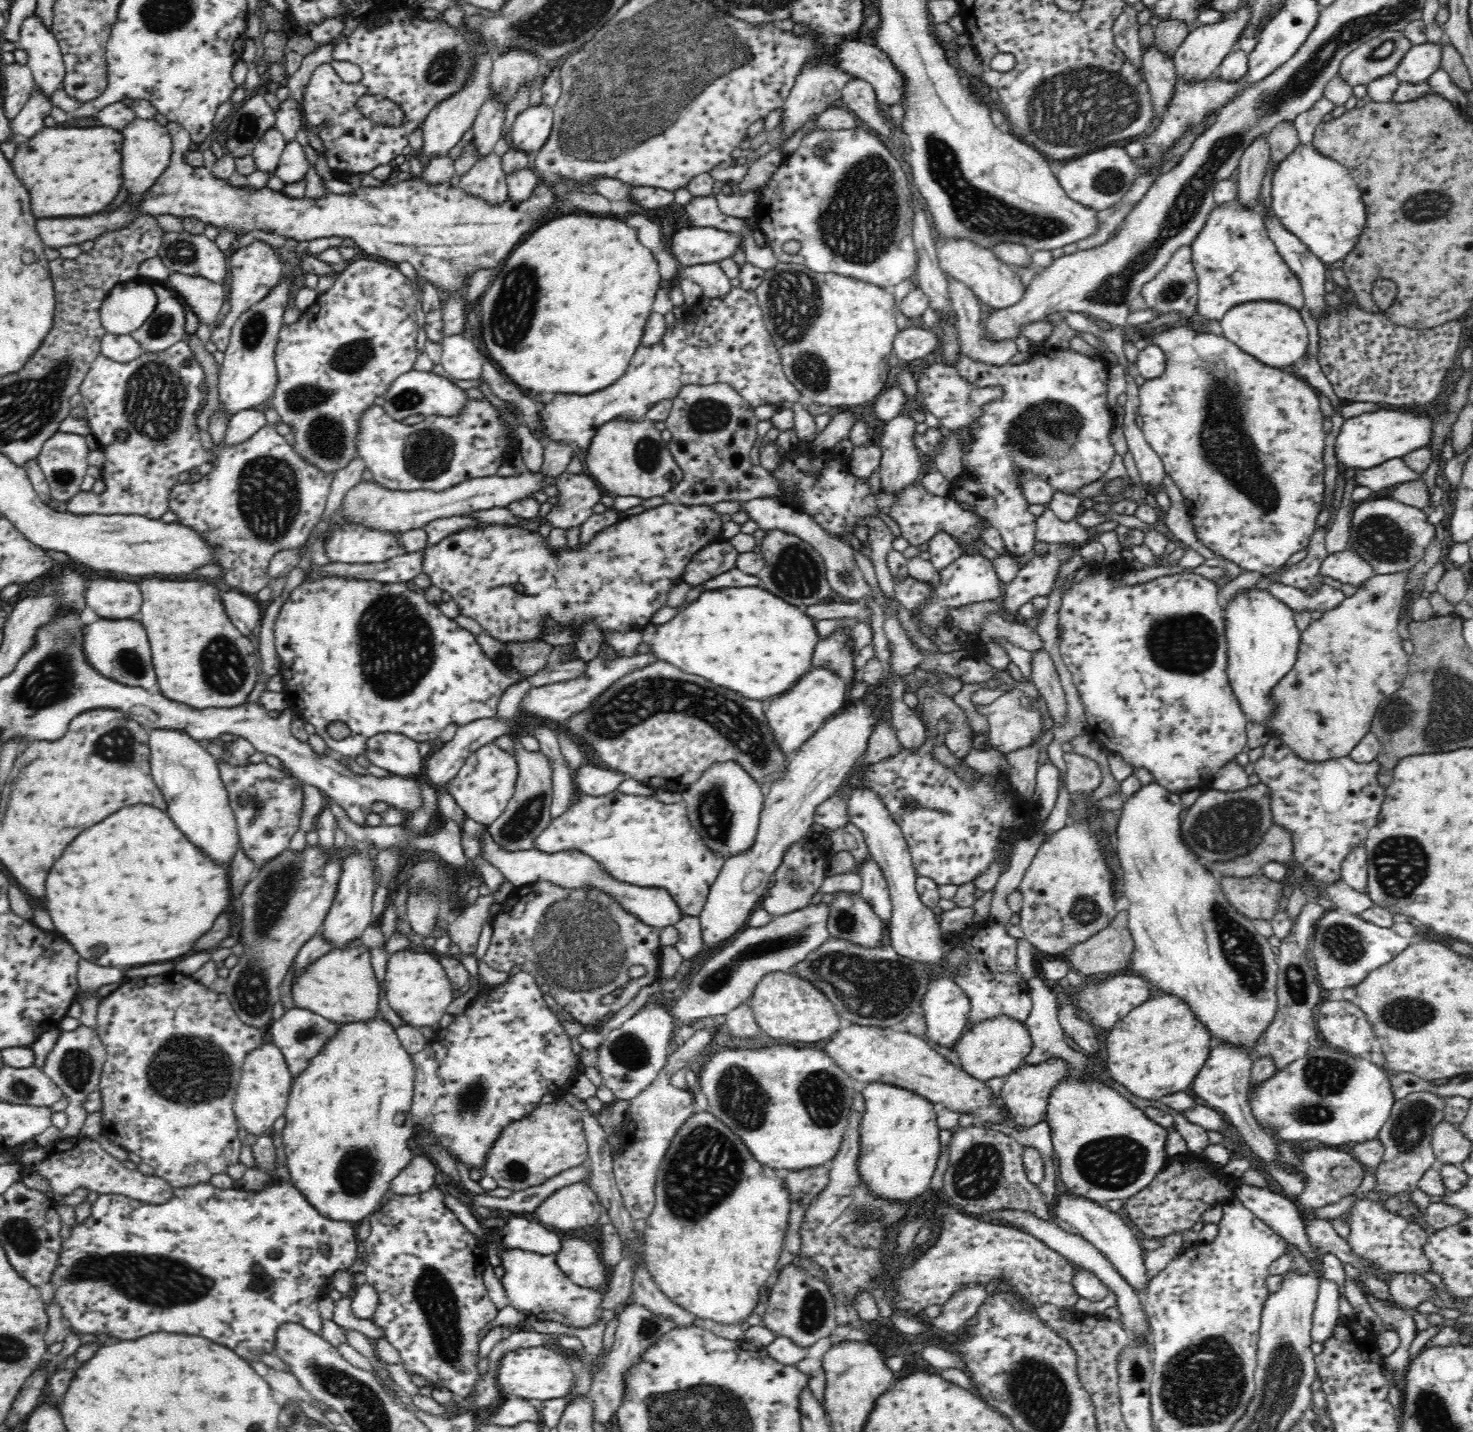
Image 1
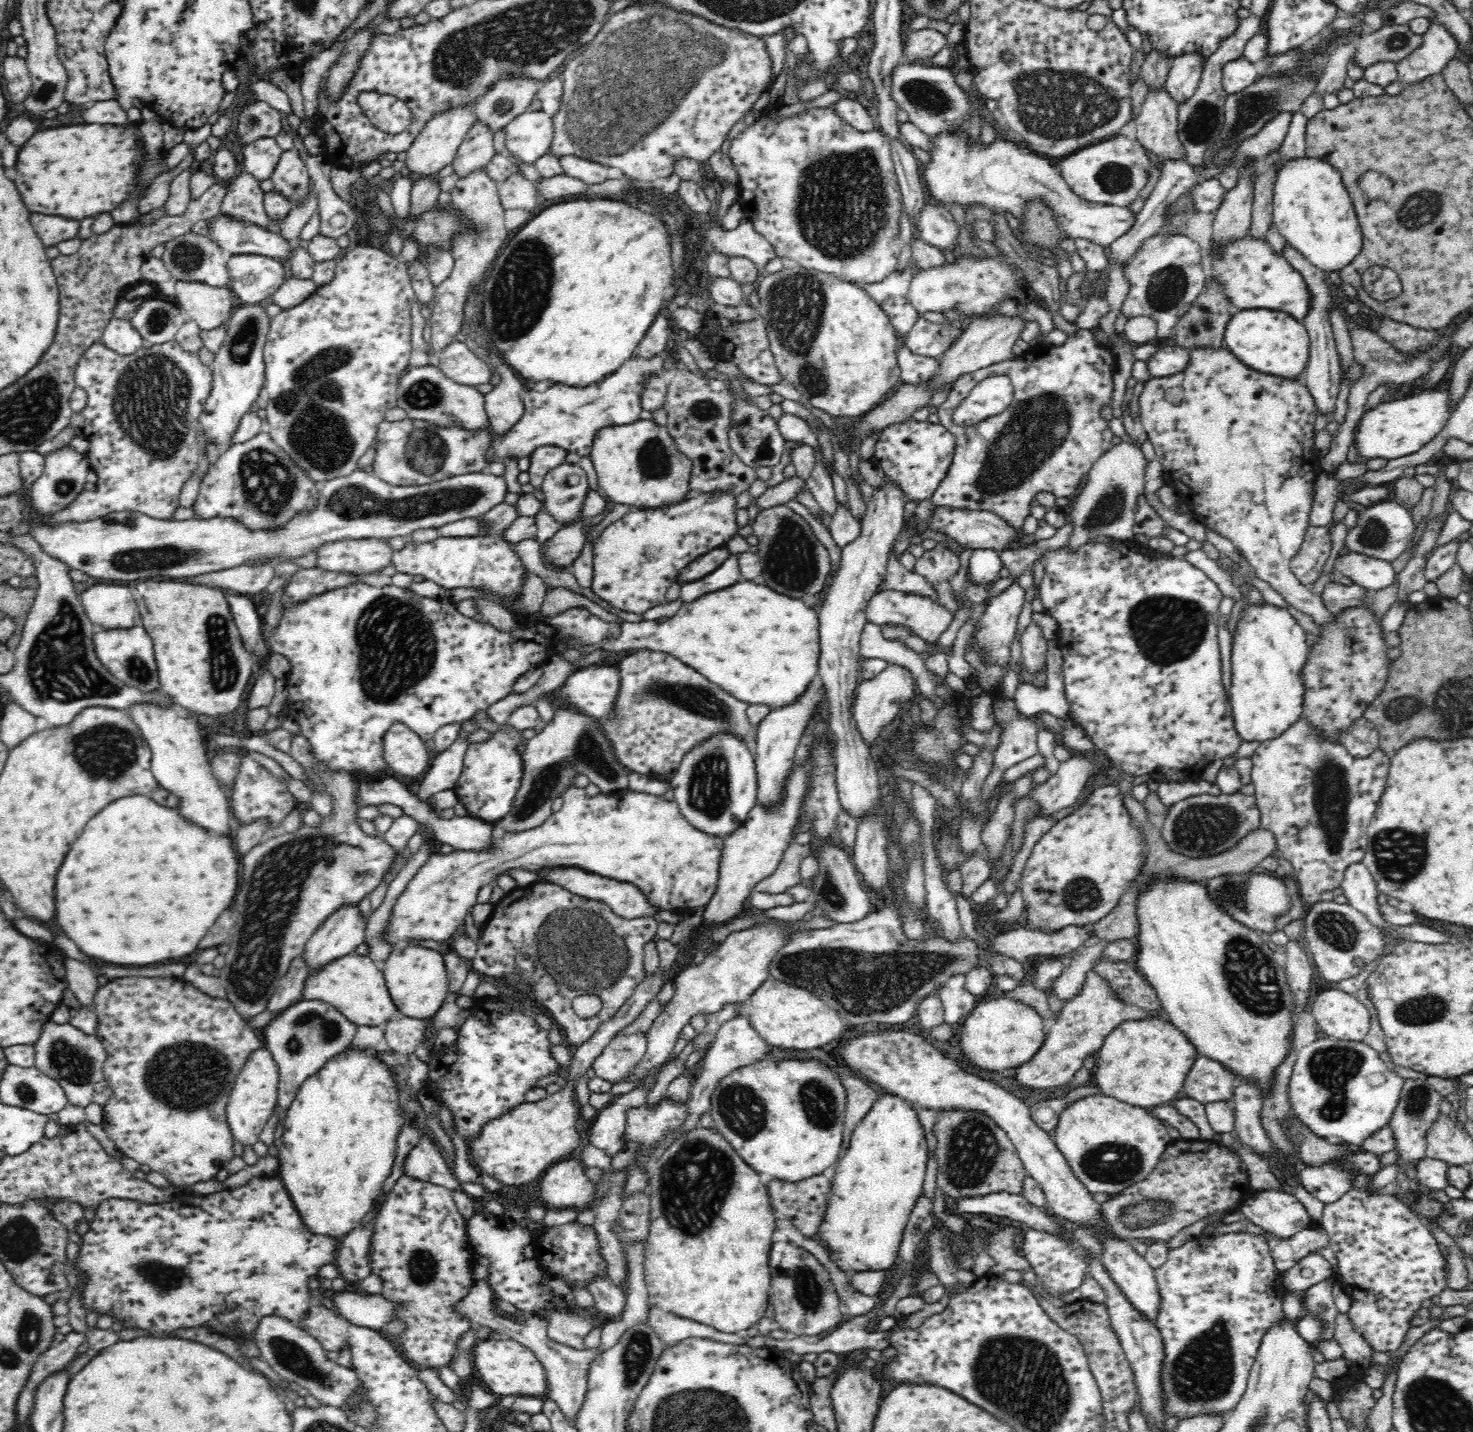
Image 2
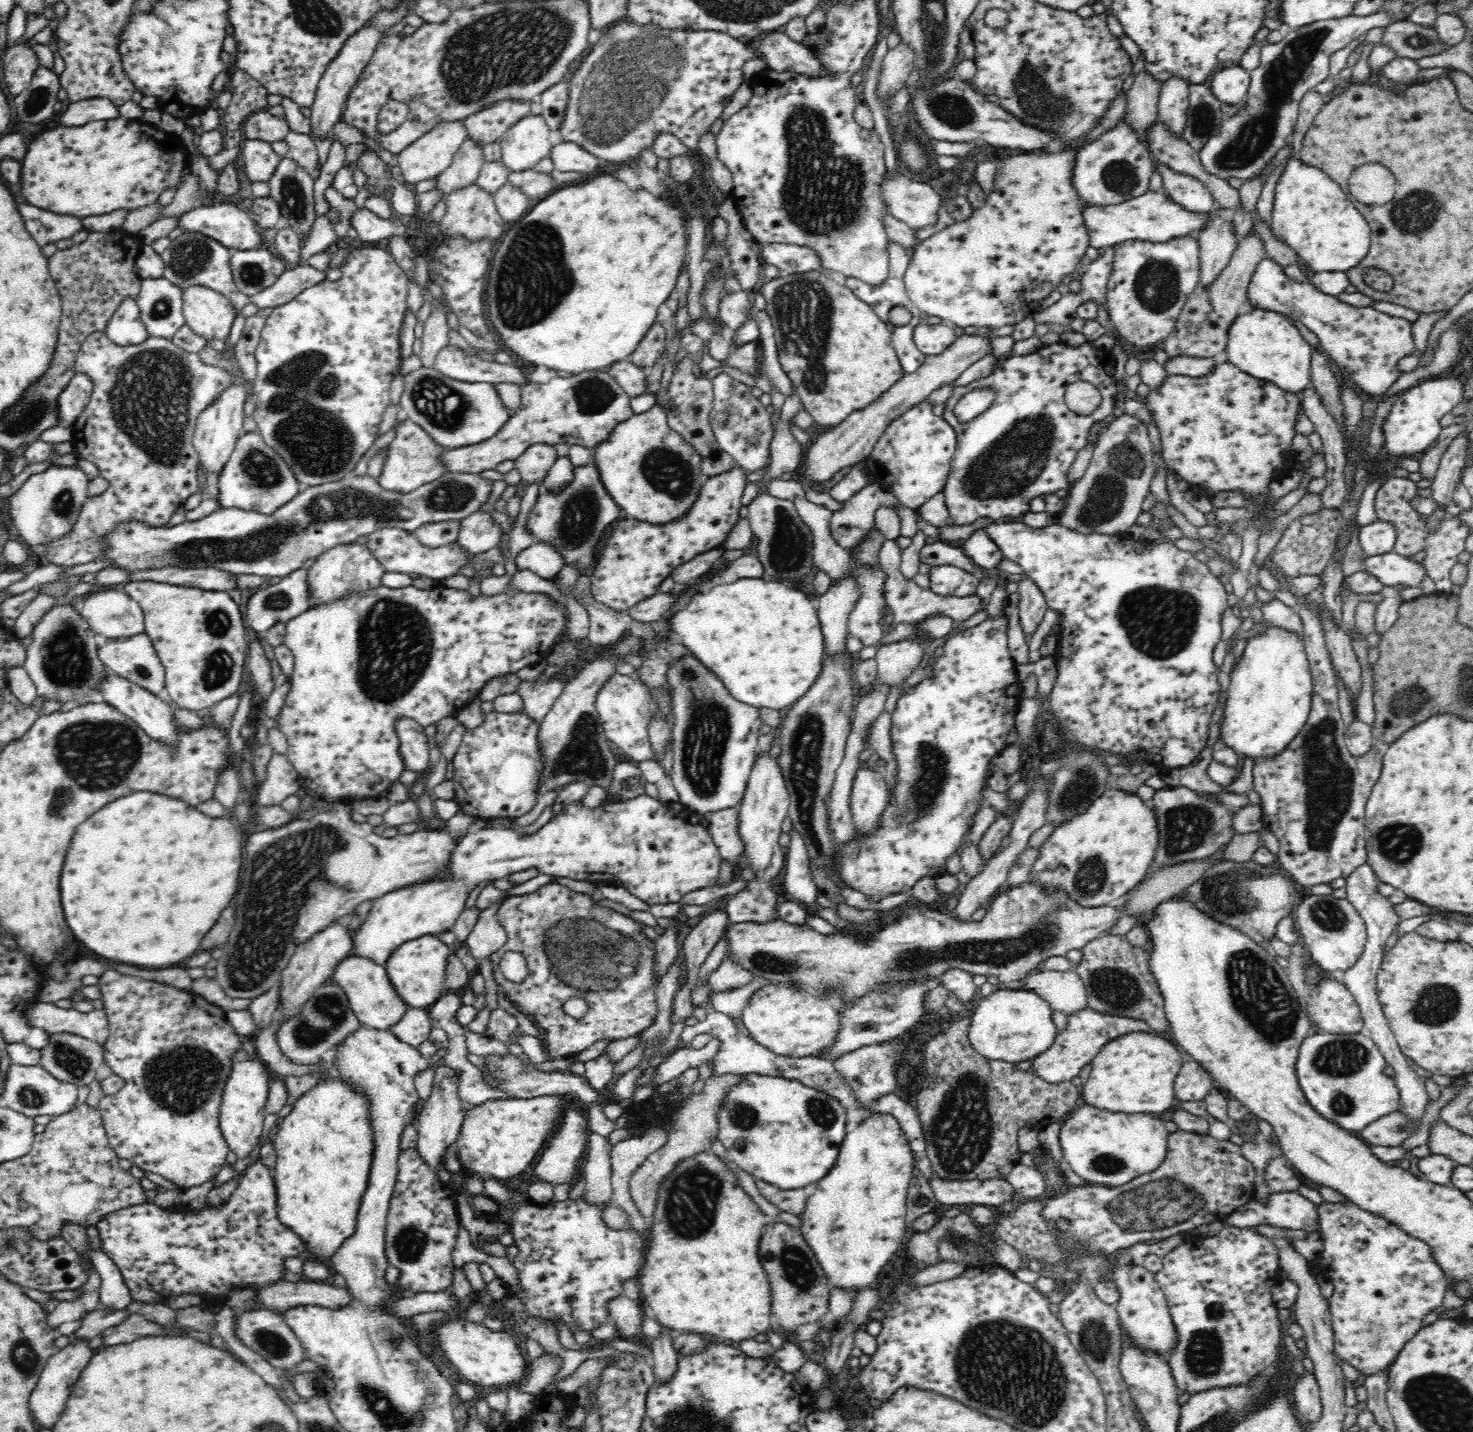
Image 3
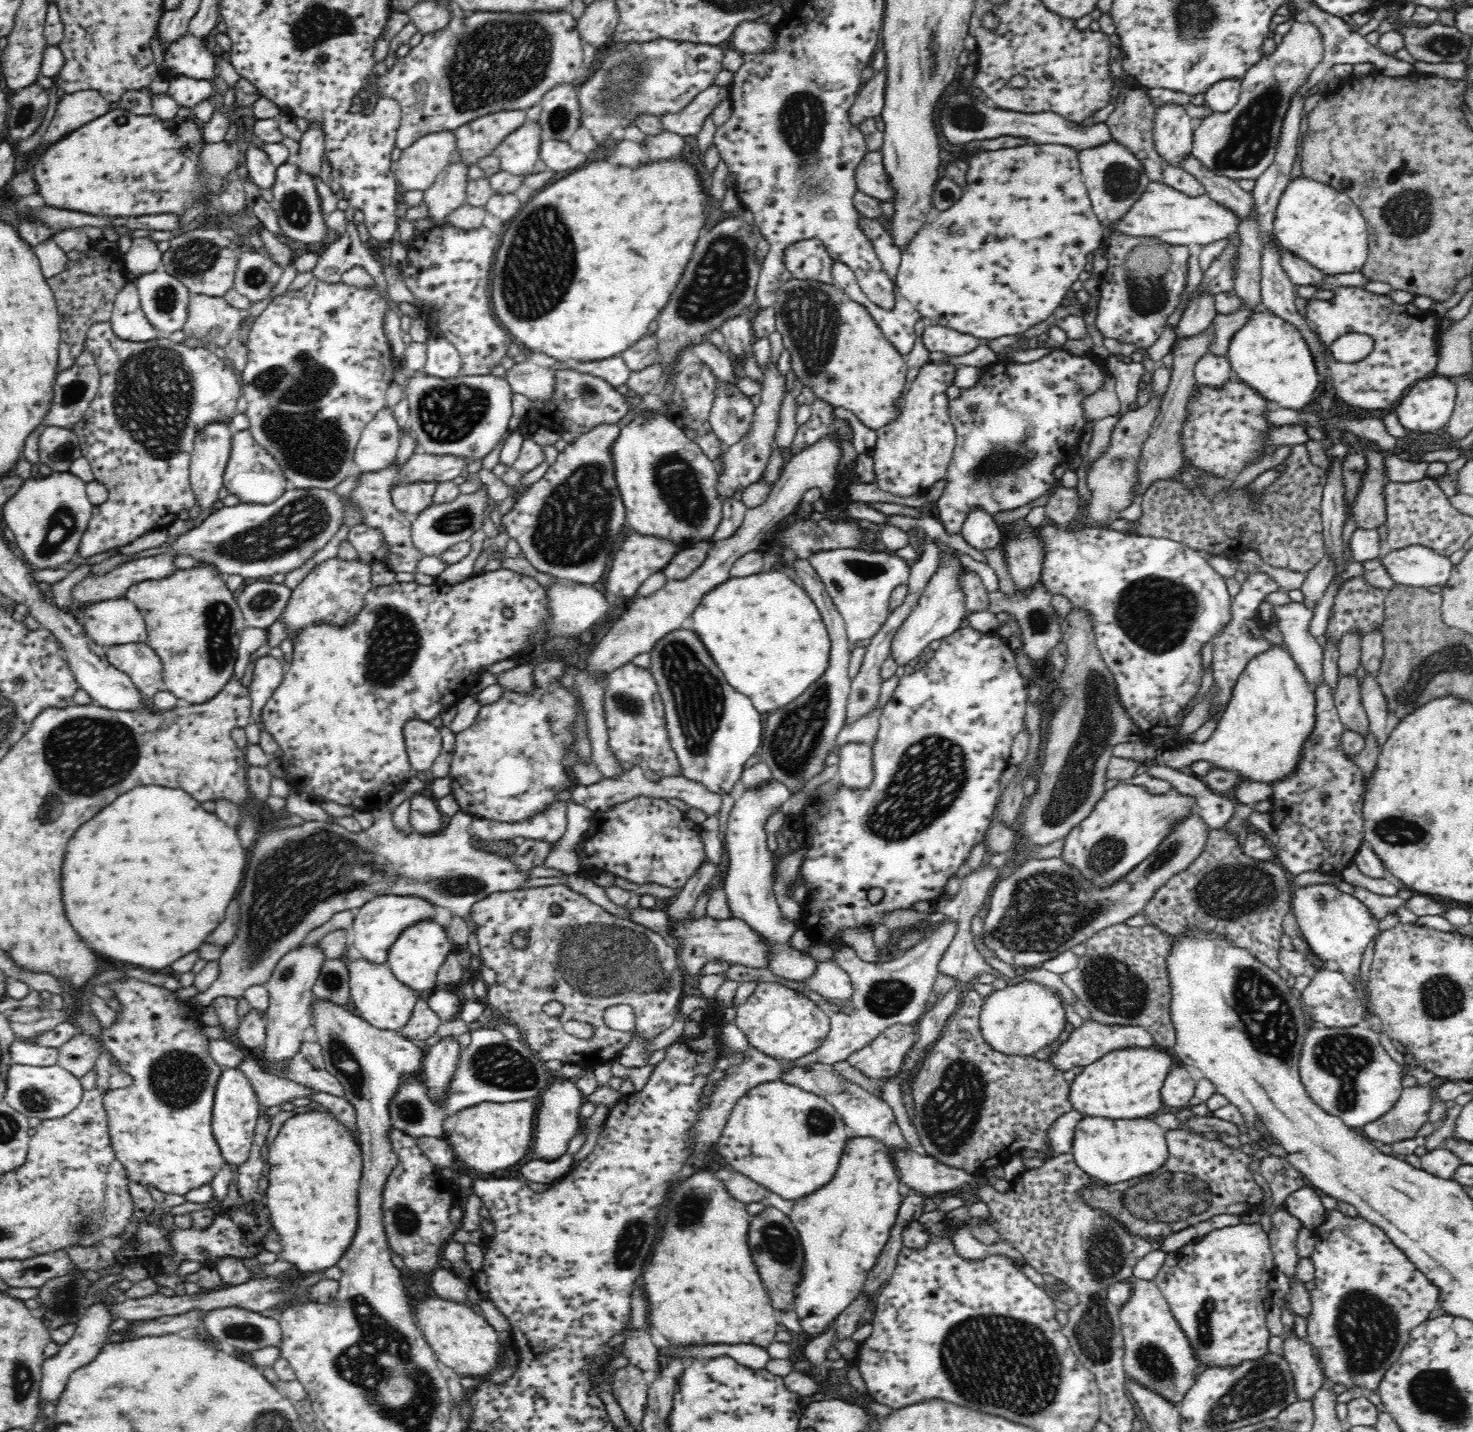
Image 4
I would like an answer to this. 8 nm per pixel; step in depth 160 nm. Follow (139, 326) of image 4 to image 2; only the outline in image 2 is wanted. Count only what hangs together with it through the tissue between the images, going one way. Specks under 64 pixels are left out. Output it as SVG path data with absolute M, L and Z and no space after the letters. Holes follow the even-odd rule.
M112 317L104 327L101 342L119 354L132 354L143 346L142 334L128 317Z

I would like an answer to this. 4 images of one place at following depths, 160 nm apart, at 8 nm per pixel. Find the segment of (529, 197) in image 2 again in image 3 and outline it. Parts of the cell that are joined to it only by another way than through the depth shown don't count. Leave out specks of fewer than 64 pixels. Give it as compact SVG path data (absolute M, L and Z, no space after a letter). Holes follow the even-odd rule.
M508 182L504 183L497 191L494 191L492 198L498 214L504 222L518 220L530 208L528 197L519 188Z

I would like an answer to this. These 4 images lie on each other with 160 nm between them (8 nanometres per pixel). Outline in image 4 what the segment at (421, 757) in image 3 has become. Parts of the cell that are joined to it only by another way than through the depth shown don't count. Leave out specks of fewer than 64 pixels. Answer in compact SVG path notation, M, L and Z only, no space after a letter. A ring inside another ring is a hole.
M412 720L403 729L410 765L415 772L432 769L438 755L443 750L443 734L431 722Z

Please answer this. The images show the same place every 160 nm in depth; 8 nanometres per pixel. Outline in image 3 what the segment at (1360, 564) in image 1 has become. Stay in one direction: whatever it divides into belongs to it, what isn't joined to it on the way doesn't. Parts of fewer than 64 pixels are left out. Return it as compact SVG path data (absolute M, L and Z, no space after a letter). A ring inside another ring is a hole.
M1392 550L1386 554L1366 557L1363 568L1376 575L1384 586L1414 586L1426 578L1424 561L1414 559L1412 555L1402 555Z

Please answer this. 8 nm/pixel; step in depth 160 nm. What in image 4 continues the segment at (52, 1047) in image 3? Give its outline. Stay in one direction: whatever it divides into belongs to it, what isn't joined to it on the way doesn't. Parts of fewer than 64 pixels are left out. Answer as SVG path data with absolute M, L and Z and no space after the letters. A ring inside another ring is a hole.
M80 1032L70 1042L58 1048L57 1064L81 1078L87 1070L96 1065L101 1051L96 1039Z

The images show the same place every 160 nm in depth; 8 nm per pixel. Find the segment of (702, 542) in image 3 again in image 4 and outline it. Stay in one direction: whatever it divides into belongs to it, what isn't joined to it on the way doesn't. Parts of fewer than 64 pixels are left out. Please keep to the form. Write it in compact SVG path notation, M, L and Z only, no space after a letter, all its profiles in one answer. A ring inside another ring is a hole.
M768 362L762 368L762 387L760 393L760 402L753 408L753 414L749 427L745 433L734 443L727 447L726 464L724 470L720 470L718 476L718 491L720 491L721 500L732 498L738 490L743 490L751 482L764 476L770 456L772 456L772 446L774 444L775 432L779 423L779 412L782 399L786 392L786 376L776 368L774 362ZM627 530L624 544L620 544L620 552L616 552L606 582L604 582L606 590L622 598L632 598L637 594L642 583L653 573L662 571L680 549L682 546L673 546L667 540L660 540L653 538L653 536L642 536L637 532Z

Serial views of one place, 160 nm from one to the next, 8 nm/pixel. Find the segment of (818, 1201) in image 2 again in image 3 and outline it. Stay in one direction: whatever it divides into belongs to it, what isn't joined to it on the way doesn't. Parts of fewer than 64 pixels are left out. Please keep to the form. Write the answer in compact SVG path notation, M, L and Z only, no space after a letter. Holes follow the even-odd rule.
M755 1180L756 1188L768 1202L775 1204L778 1209L800 1216L804 1210L804 1202L808 1198L810 1189L780 1190L762 1180Z

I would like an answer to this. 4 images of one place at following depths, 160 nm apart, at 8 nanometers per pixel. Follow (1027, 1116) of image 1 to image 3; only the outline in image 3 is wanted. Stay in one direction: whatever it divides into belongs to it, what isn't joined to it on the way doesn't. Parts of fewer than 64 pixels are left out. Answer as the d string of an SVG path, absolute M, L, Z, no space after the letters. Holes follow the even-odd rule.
M1084 1008L1076 1014L1070 1014L1067 1022L1067 1028L1056 1034L1052 1046L1031 1060L1031 1070L1036 1072L1036 1075L1044 1077L1044 1080L1052 1081L1052 1083L1070 1081L1078 1076L1080 1070L1086 1064L1090 1064L1108 1042L1116 1040L1120 1036L1132 1034L1132 1032L1152 1032L1148 1024L1141 1022L1141 1020L1100 1014L1089 1008Z

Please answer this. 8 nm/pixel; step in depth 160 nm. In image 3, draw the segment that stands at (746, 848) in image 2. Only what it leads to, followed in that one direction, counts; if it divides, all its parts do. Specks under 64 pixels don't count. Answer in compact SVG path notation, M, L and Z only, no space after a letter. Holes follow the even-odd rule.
M724 807L715 811L705 812L708 833L714 845L719 850L720 856L730 864L743 862L743 849L740 837L736 830L737 807Z

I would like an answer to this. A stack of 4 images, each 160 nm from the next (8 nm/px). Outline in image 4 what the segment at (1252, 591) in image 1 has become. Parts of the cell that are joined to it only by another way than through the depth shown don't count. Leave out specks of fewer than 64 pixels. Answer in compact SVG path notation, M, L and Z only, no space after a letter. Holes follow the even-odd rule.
M1277 645L1252 659L1243 674L1240 674L1231 704L1207 742L1184 742L1166 747L1159 751L1154 762L1156 765L1183 770L1188 769L1197 760L1207 760L1216 768L1236 772L1240 780L1269 785L1282 783L1290 779L1303 764L1304 747L1315 732L1316 708L1315 691L1306 682L1284 645Z

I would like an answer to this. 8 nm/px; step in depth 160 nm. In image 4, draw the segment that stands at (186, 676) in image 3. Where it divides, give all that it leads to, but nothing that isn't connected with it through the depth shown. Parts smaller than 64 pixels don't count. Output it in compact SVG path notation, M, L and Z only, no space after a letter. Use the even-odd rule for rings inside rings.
M198 559L192 568L177 569L159 579L146 579L133 584L126 592L126 598L137 606L137 611L148 626L148 646L156 652L163 668L162 681L181 703L203 704L216 696L224 686L224 680L235 670L240 633L246 626L241 608L234 600L234 594L226 586L226 576L216 564Z

